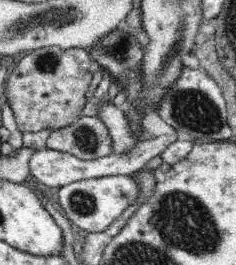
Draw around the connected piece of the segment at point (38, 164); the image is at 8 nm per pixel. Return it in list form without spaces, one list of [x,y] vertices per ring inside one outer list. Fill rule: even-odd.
[[[178,132],[170,135],[162,135],[158,137],[150,137],[142,139],[134,146],[131,152],[127,154],[110,154],[104,157],[96,157],[96,159],[80,159],[71,153],[50,149],[48,147],[36,150],[29,159],[29,170],[31,175],[40,183],[43,188],[64,187],[74,183],[74,181],[82,181],[83,179],[99,178],[106,176],[126,176],[126,173],[134,173],[139,171],[150,159],[156,157],[170,145],[179,139]]]

